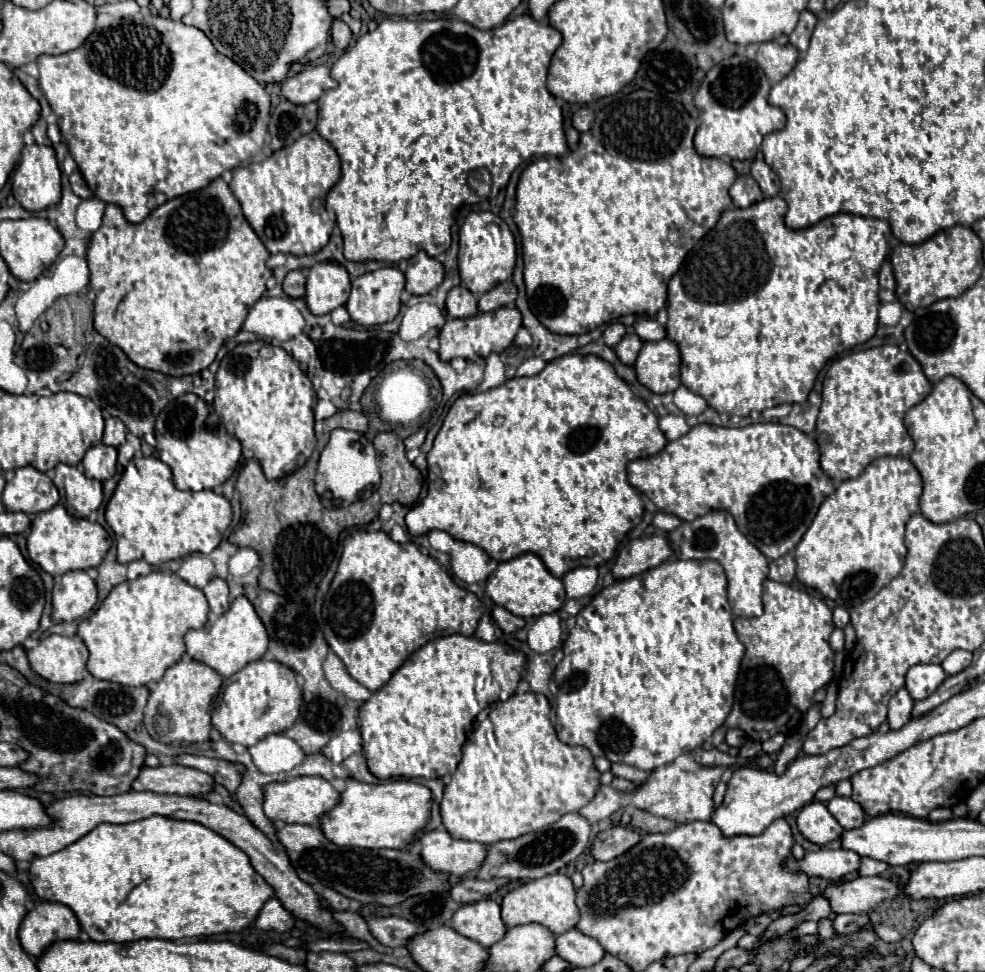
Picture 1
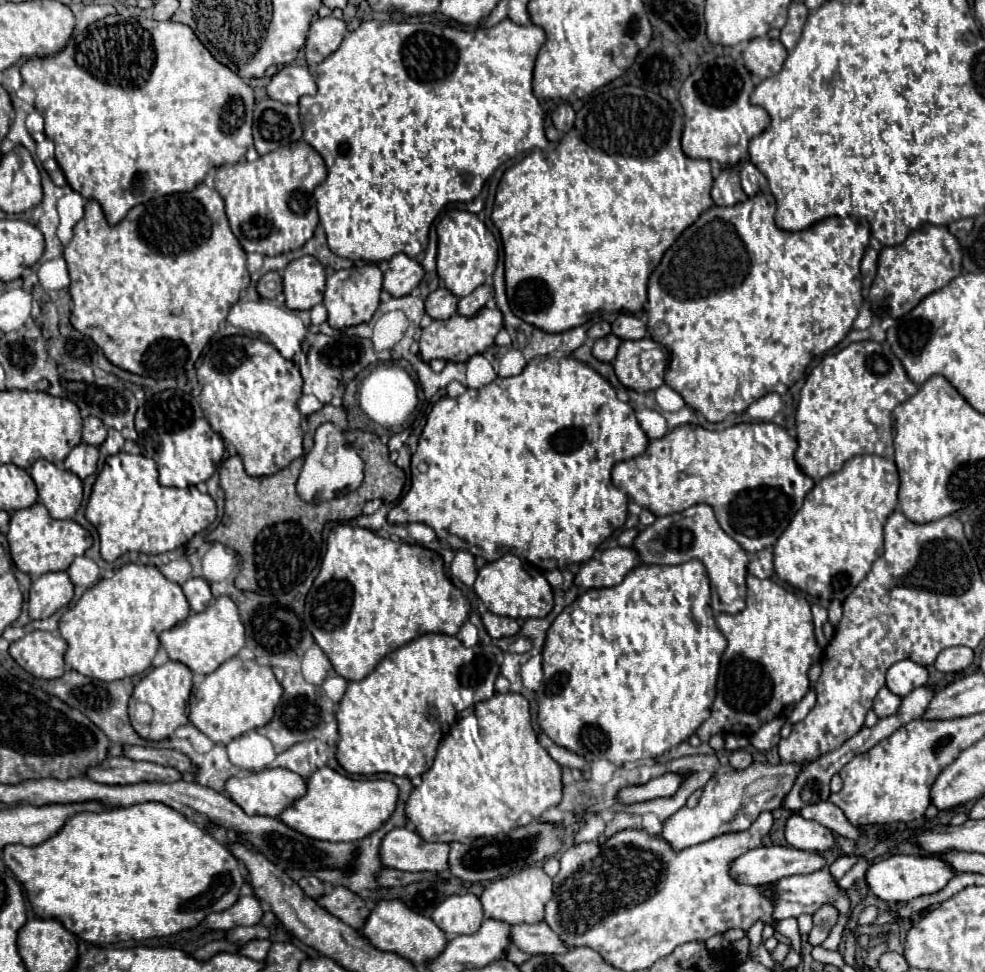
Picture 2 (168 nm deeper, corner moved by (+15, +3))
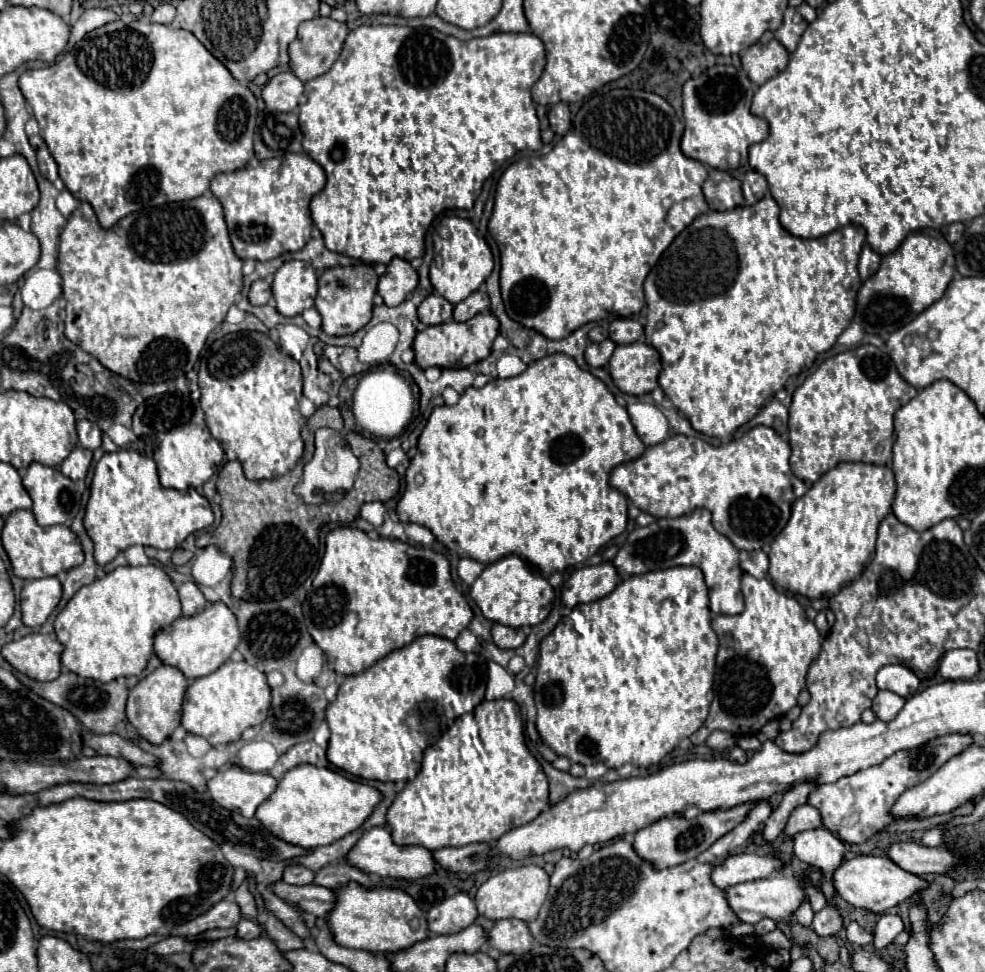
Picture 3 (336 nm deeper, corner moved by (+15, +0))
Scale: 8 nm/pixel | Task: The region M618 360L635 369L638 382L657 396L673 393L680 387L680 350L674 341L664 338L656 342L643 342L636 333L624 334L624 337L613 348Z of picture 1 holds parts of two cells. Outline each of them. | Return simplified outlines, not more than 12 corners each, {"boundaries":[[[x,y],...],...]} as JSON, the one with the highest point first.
{"boundaries":[[[636,333],[624,334],[613,348],[618,360],[634,366],[643,341]],[[671,339],[643,342],[633,369],[659,396],[680,387]]]}

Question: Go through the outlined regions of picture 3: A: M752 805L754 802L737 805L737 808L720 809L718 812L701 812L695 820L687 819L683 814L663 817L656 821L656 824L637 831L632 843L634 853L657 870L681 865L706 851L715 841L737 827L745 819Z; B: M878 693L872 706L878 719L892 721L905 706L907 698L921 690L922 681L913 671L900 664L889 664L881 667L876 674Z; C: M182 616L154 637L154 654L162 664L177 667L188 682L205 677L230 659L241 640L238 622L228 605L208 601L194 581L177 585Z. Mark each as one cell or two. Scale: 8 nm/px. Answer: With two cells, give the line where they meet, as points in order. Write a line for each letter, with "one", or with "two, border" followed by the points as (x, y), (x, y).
A: one
B: two, border (878, 690), (892, 690), (905, 699)
C: two, border (209, 601), (199, 612), (189, 616), (182, 616)

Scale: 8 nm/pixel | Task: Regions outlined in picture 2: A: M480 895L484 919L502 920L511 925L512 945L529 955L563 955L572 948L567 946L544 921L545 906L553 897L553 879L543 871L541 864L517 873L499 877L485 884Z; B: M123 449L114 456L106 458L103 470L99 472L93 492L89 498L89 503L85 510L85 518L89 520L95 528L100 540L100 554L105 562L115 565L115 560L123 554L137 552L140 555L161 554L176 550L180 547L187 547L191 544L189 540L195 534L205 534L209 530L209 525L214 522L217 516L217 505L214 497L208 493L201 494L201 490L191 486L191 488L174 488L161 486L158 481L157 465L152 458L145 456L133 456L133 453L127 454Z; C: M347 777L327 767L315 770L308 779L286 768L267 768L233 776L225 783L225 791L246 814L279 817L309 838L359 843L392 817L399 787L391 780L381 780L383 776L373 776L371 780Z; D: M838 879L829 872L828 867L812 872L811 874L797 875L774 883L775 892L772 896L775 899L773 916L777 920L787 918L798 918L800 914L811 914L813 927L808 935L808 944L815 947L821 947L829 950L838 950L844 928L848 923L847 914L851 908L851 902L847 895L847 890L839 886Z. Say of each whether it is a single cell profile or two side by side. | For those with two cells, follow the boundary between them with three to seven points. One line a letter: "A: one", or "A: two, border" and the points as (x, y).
A: two, border (543, 921), (527, 923), (511, 925)
B: one
C: two, border (306, 779), (305, 793), (289, 805), (279, 816)
D: two, border (811, 914), (823, 904), (832, 905), (837, 911), (837, 920), (821, 944)

